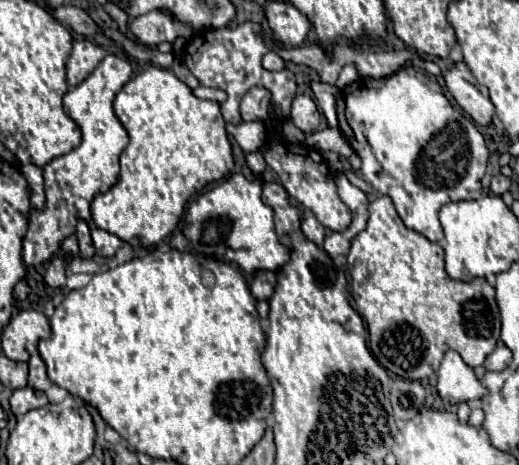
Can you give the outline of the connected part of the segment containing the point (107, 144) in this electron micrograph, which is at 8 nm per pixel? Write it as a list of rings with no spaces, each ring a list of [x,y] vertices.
[[[108,55],[92,71],[92,75],[84,79],[84,83],[72,87],[64,95],[64,111],[78,123],[82,131],[82,143],[80,147],[72,149],[68,155],[62,155],[44,167],[46,207],[44,209],[32,207],[28,213],[28,231],[22,241],[24,265],[36,267],[36,265],[48,263],[60,251],[62,241],[76,233],[78,219],[84,219],[90,225],[92,241],[94,241],[98,255],[112,257],[116,249],[122,245],[122,239],[118,239],[116,235],[104,229],[98,229],[92,223],[90,203],[98,193],[110,191],[118,183],[118,177],[120,177],[118,159],[124,147],[128,145],[128,133],[114,113],[112,101],[130,77],[132,77],[130,63],[116,55]]]

